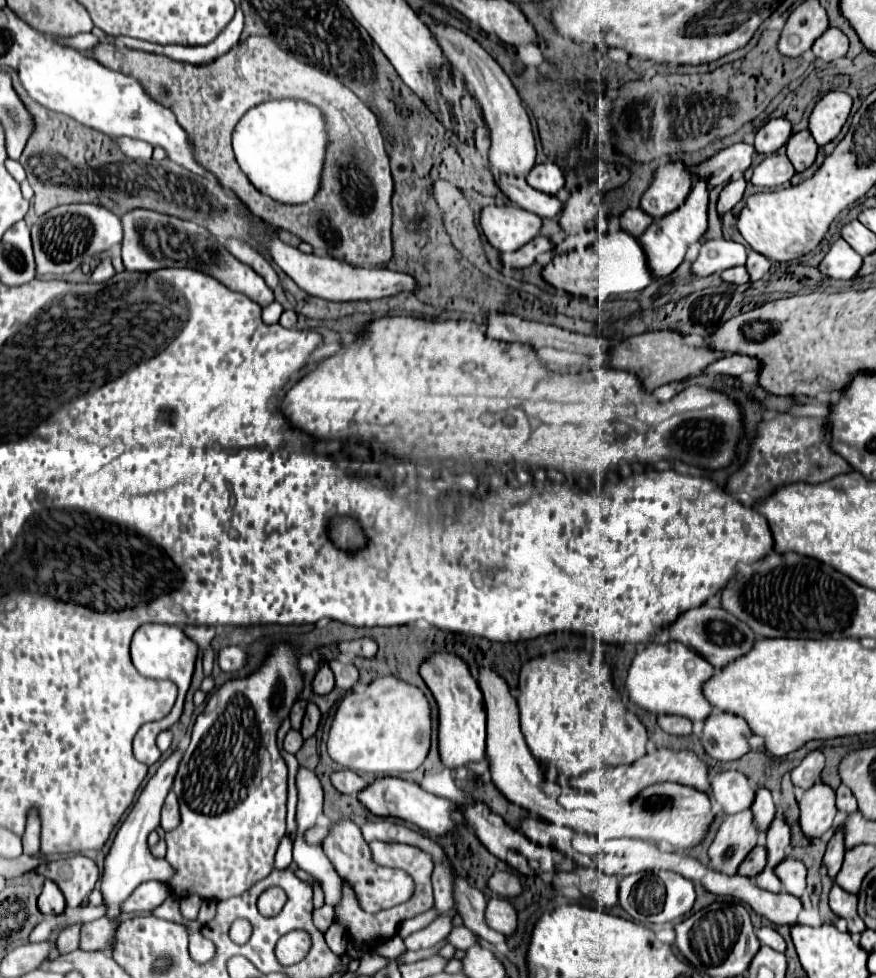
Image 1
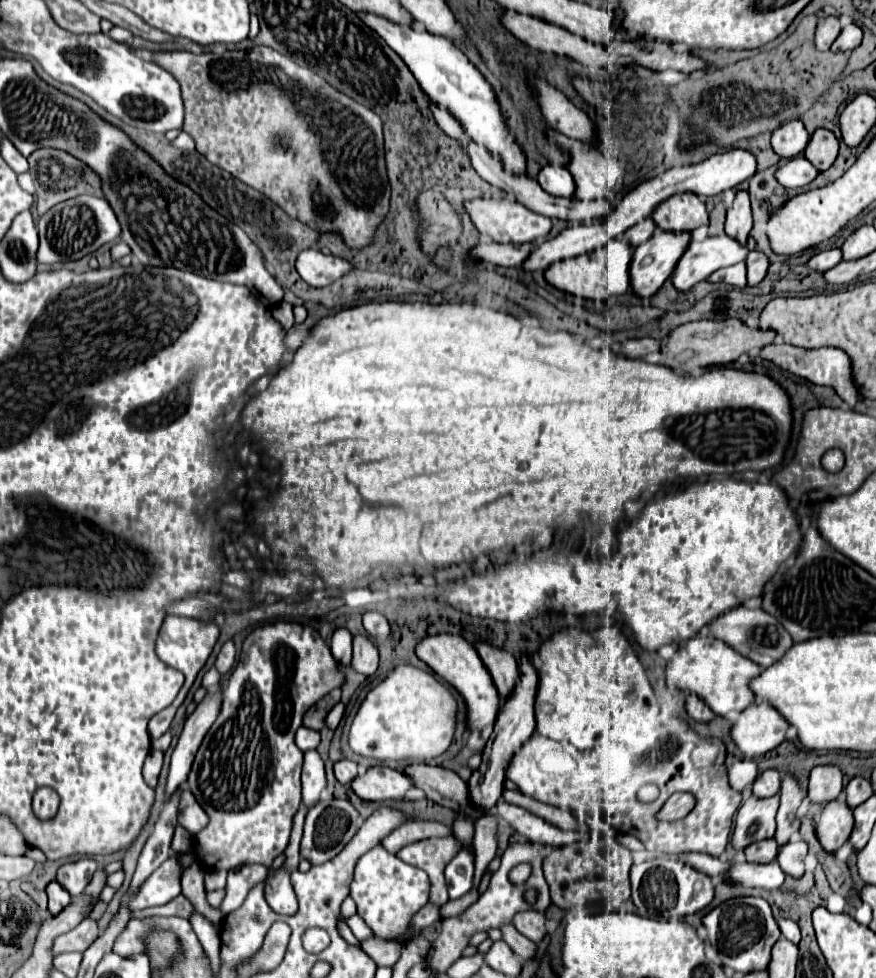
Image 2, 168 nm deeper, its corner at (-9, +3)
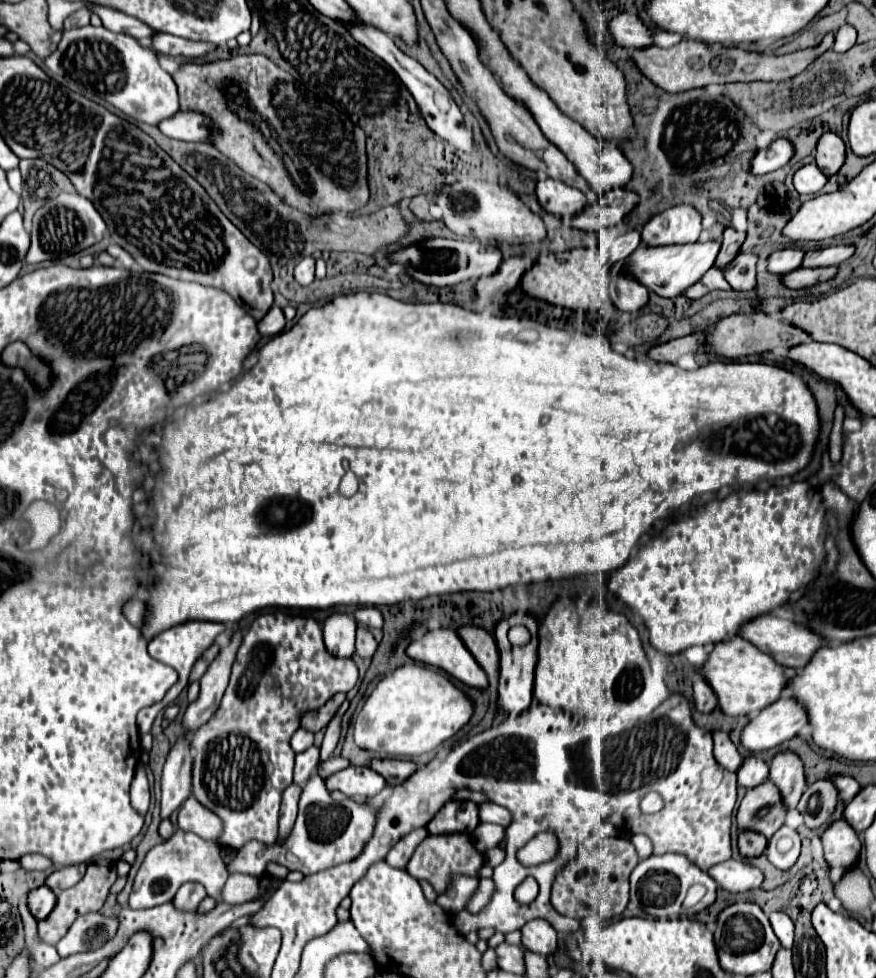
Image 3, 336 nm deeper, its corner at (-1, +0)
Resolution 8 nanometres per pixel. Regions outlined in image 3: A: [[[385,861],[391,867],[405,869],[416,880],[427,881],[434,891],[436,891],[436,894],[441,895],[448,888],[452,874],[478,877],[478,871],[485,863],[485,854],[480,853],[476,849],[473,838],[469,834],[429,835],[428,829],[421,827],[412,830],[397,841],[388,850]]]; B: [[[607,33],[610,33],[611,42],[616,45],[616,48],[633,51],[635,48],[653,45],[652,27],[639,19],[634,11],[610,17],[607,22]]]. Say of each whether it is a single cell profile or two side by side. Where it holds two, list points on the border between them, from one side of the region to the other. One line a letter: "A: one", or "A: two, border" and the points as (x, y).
A: two, border (428, 833), (413, 850), (413, 853), (406, 861), (405, 868)
B: one

